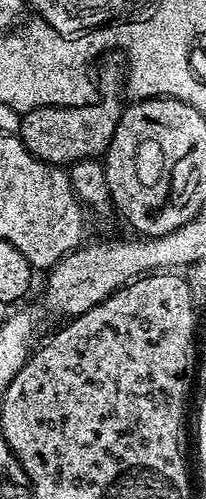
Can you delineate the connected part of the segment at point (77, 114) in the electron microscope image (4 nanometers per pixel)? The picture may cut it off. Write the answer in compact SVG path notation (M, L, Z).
M102 98L95 104L67 107L68 122L60 122L61 111L56 108L47 111L48 119L21 117L18 137L33 156L43 162L49 162L51 166L68 168L72 163L87 158L99 159L114 136L114 128L118 124L122 109L121 103L116 103L114 99Z

